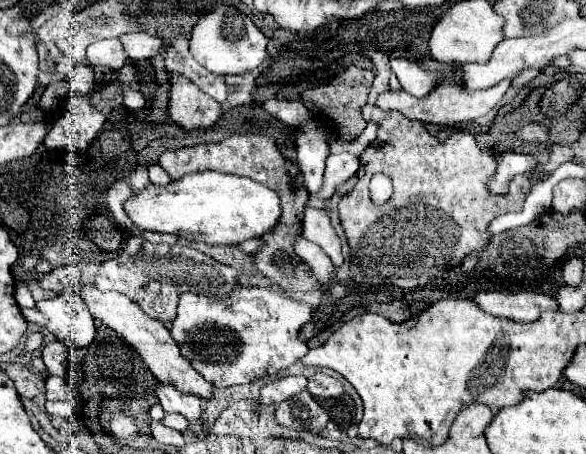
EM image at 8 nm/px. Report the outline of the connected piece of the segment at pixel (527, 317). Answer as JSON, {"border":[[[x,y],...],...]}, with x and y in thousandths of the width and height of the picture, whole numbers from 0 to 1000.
{"border":[[[817,641],[804,663],[828,689],[882,703],[886,711],[906,711],[920,703],[923,685],[951,685],[951,663],[927,645],[848,645],[848,641]]]}

